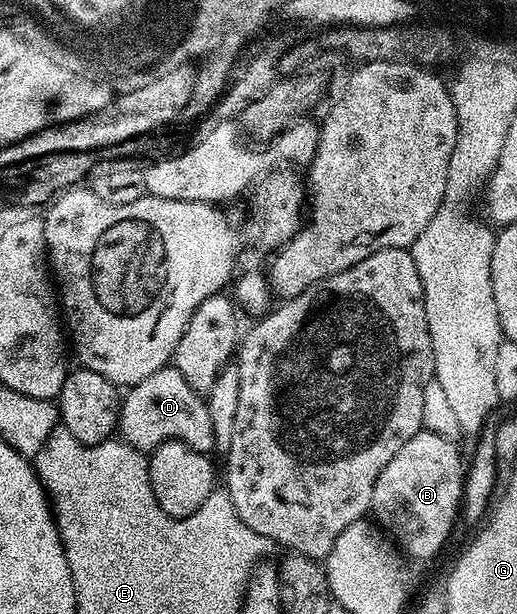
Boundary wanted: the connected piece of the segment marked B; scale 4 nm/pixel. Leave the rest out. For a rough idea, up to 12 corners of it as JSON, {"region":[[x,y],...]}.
{"region":[[423,430],[383,466],[372,519],[428,556],[450,542],[463,460]]}

